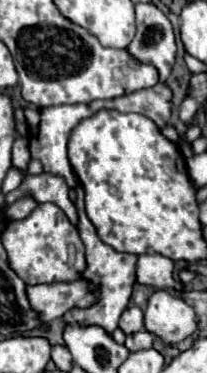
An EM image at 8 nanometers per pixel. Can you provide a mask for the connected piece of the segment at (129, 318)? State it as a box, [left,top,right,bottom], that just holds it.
[119,307,143,335]

